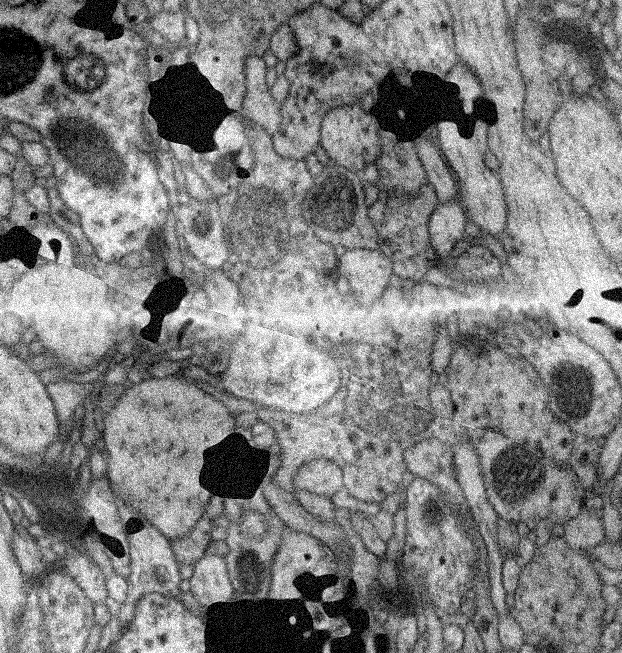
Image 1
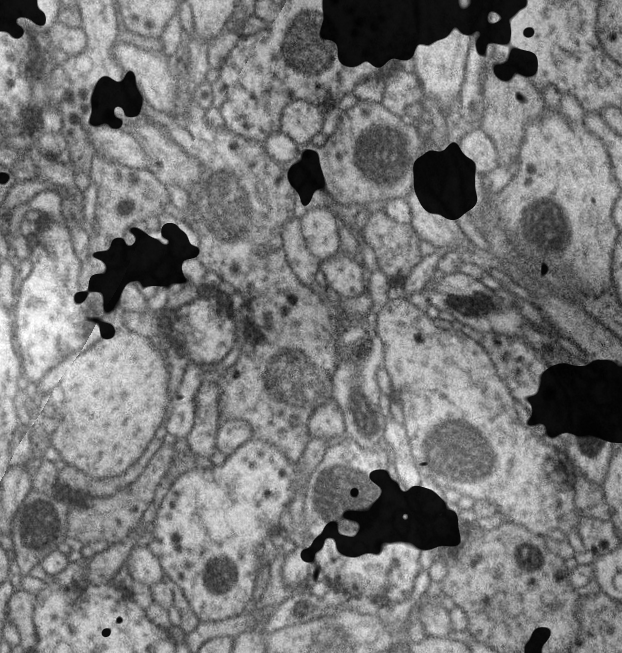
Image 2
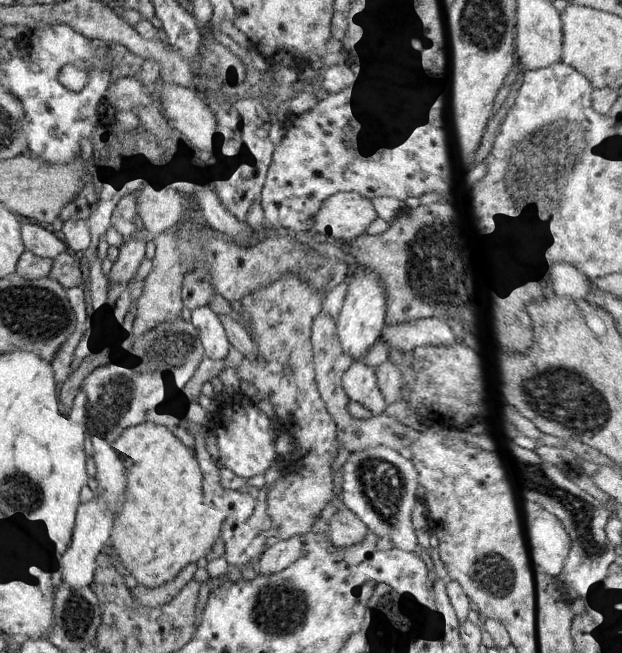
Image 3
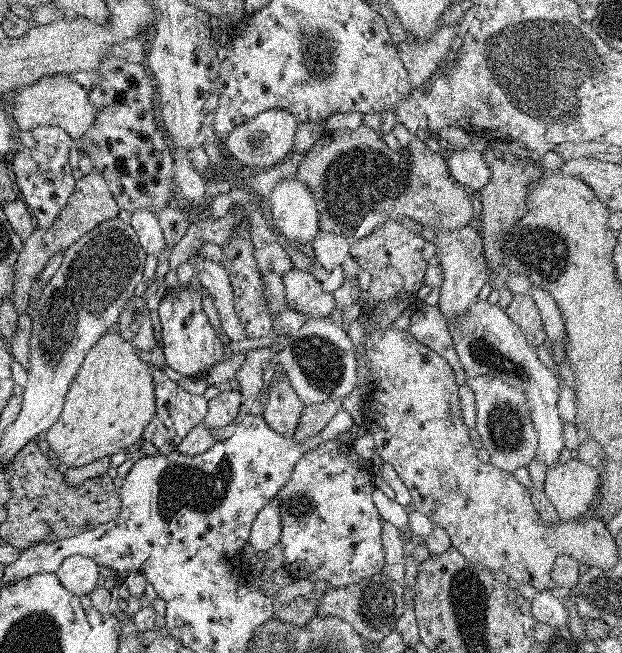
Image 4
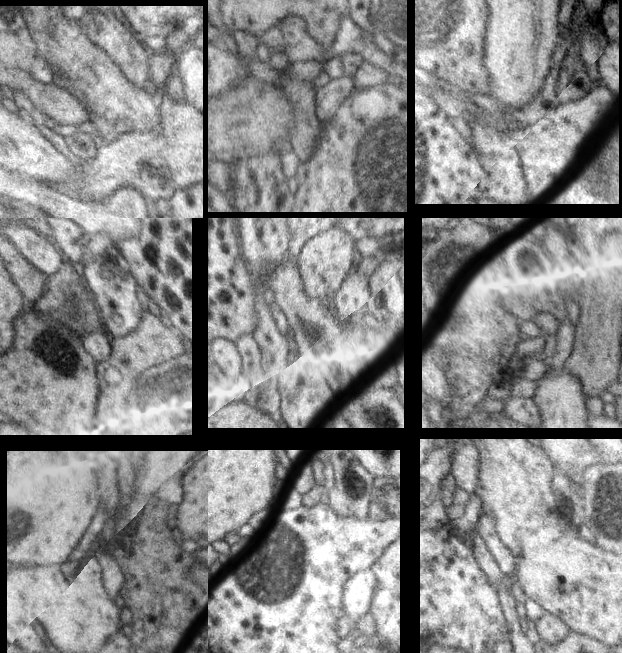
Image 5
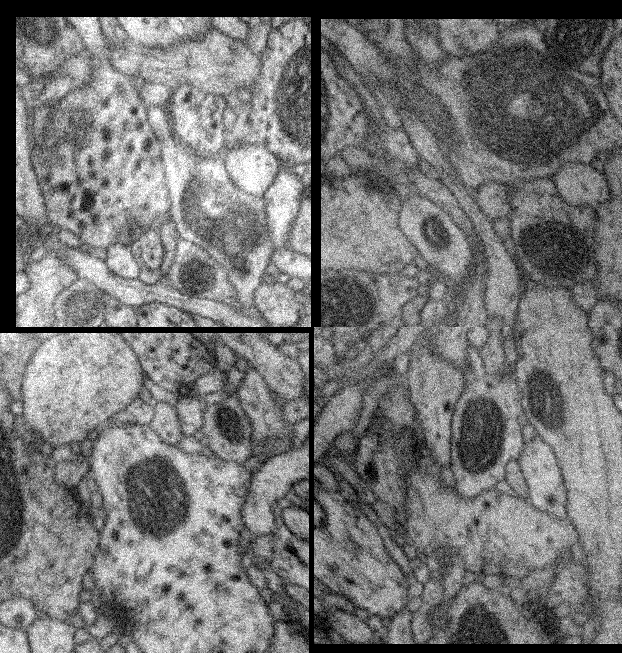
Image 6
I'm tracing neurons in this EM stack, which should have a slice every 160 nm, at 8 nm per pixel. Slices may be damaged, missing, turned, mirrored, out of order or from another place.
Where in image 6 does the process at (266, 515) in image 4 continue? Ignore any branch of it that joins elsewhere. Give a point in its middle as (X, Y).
(302, 462)

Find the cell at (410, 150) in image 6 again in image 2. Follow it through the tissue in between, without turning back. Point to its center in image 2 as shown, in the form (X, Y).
(315, 45)

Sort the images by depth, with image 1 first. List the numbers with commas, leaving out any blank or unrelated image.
1, 2, 3, 4, 5, 6

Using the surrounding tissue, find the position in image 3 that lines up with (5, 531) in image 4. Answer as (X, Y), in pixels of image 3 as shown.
(103, 651)

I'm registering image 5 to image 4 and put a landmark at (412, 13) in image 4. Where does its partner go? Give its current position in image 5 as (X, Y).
(489, 121)

